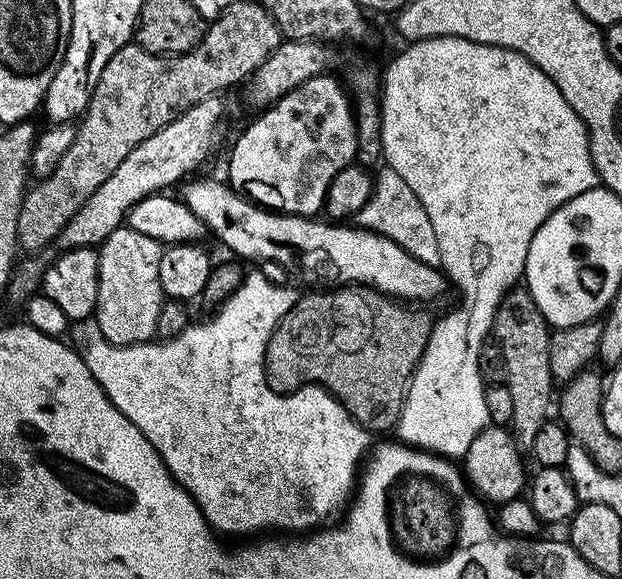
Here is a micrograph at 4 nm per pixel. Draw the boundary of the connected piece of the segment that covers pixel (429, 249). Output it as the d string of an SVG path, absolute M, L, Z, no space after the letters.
M389 165L379 167L374 176L374 188L368 202L357 212L354 222L357 227L378 232L382 236L392 238L402 249L408 250L413 257L419 258L426 265L439 267L444 259L436 234L433 233L432 222L425 213L420 198L410 189L408 182L400 177Z

